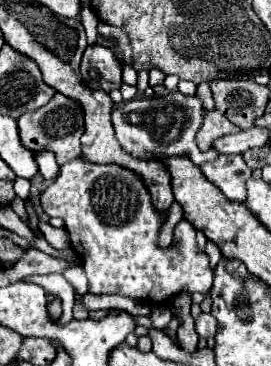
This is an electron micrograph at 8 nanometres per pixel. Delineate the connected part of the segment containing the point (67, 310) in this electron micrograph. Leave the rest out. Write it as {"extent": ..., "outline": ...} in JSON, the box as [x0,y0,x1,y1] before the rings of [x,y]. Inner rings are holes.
{"extent":[23,274,75,325],"outline":[[[62,274],[35,275],[24,278],[23,280],[38,284],[46,291],[59,296],[62,302],[62,315],[57,320],[59,325],[65,325],[73,319],[75,292]]]}

